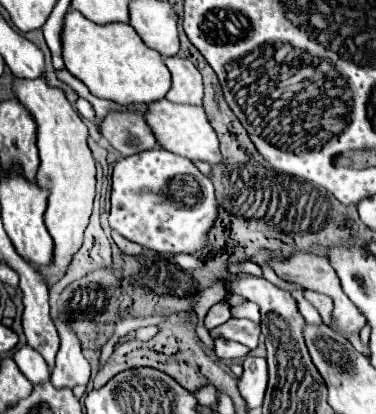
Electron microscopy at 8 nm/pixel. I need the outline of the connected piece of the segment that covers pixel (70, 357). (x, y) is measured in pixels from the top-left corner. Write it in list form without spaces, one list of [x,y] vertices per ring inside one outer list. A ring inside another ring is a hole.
[[[58,315],[54,318],[56,329],[58,329],[58,333],[60,333],[60,351],[58,351],[58,355],[56,355],[56,365],[54,365],[54,369],[50,371],[50,381],[52,381],[52,385],[54,387],[74,387],[74,385],[86,385],[88,383],[88,379],[90,379],[90,365],[88,365],[88,361],[84,359],[84,355],[82,355],[82,349],[80,349],[80,339],[78,339],[78,335],[74,333],[74,329],[72,329],[72,319],[69,317],[64,319],[62,315]]]

